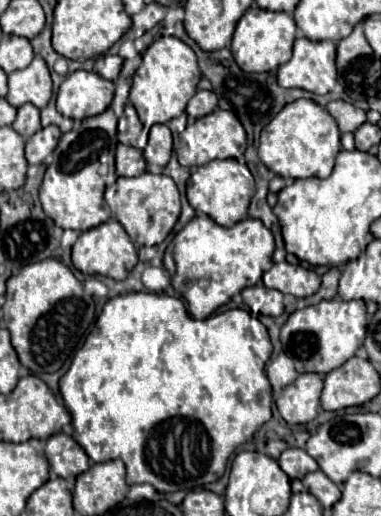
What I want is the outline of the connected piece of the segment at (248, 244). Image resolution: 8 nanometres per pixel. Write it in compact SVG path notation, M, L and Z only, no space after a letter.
M206 214L192 218L167 247L163 264L171 276L171 284L188 302L194 318L206 318L224 306L242 288L260 282L262 274L272 266L274 238L272 232L254 218L246 218L232 228L214 224Z

